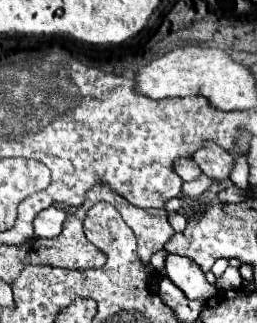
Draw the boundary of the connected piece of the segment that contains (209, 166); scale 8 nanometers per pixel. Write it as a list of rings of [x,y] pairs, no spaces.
[[[206,143],[206,147],[198,151],[198,155],[194,155],[194,161],[200,165],[204,175],[220,183],[230,177],[234,167],[234,157],[214,143]]]

